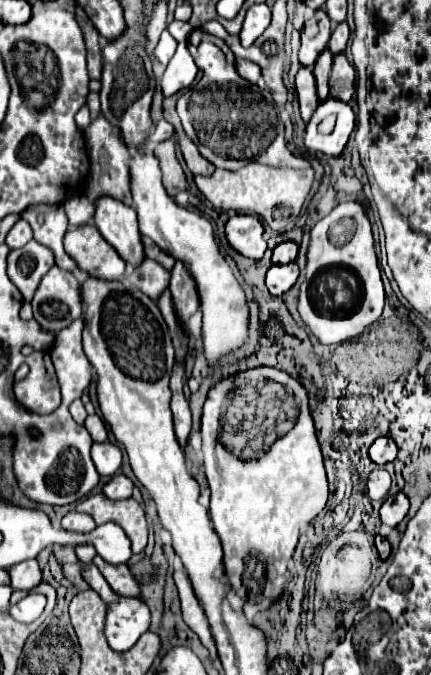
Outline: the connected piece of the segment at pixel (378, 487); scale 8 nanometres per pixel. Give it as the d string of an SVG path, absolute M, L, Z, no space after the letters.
M375 469L369 473L367 495L371 499L383 499L389 493L389 487L391 487L391 477L385 469Z

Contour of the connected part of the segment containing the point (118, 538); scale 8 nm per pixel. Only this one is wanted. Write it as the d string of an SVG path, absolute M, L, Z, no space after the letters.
M119 525L97 527L97 555L107 563L127 563L131 559L131 541Z

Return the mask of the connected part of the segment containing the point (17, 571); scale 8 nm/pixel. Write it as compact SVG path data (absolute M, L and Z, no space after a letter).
M29 559L25 563L17 563L13 567L7 567L5 569L11 577L11 587L13 589L33 589L35 585L41 583L41 569L37 565L35 559Z

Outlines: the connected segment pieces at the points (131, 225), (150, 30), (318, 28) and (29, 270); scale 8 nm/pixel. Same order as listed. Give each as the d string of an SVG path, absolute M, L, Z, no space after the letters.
M99 197L93 221L105 241L115 247L129 267L137 267L143 261L143 243L133 207L125 207L113 197Z
M157 1L151 9L149 21L147 21L147 53L153 57L153 49L159 41L159 35L167 29L167 1Z
M317 11L315 19L307 21L301 31L299 63L303 67L313 67L321 51L325 51L329 37L331 37L331 21L325 11Z
M31 239L25 247L13 249L7 257L7 275L17 285L25 301L33 299L33 293L43 275L55 265L53 251Z

